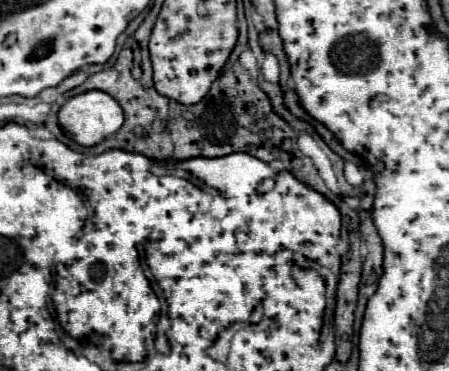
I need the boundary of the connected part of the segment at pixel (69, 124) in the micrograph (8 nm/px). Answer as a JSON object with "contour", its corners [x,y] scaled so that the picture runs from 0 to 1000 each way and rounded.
{"contour":[[[192,245],[192,251],[156,261],[138,283],[138,294],[129,305],[129,332],[151,358],[165,364],[169,385],[178,385],[187,396],[205,396],[205,391],[223,385],[227,375],[245,369],[249,358],[258,358],[272,342],[272,332],[276,332],[276,299],[272,299],[267,278],[254,261],[245,261],[241,251],[232,251],[232,245]]]}

